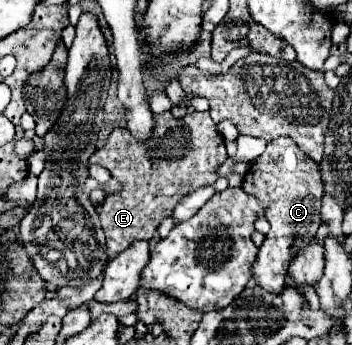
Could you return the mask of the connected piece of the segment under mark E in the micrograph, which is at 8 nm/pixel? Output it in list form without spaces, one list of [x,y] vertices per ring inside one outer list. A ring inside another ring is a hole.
[[[171,111],[155,115],[151,139],[133,139],[129,129],[115,129],[105,147],[101,147],[89,163],[99,163],[111,171],[121,183],[121,191],[113,193],[99,207],[101,229],[107,237],[107,259],[117,257],[135,239],[151,239],[163,217],[173,213],[175,203],[203,185],[217,181],[217,169],[227,161],[225,141],[217,131],[217,123],[203,113],[187,113],[183,119],[173,117]],[[155,173],[155,181],[151,177]]]

